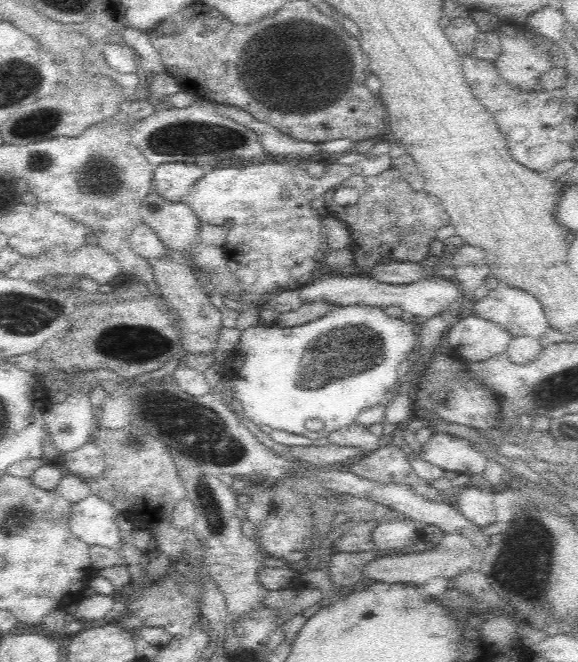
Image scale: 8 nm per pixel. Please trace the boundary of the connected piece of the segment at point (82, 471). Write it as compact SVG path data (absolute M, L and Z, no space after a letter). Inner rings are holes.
M91 440L72 452L60 454L58 461L62 464L61 468L65 473L86 480L102 474L106 466L102 449Z

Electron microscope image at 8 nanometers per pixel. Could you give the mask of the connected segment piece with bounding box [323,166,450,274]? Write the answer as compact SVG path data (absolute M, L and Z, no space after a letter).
M390 167L386 172L377 175L354 175L346 179L341 185L350 186L350 188L357 188L360 195L360 200L354 204L354 206L338 206L336 202L333 202L332 193L335 191L331 189L329 193L324 193L323 197L328 208L332 210L334 218L342 220L346 223L348 229L350 229L350 245L349 248L354 250L353 256L354 262L356 262L356 268L360 268L360 272L368 273L368 270L374 266L374 264L384 264L388 260L382 260L382 258L368 258L368 256L406 256L406 258L398 258L398 260L410 260L410 262L422 262L426 256L428 256L430 242L437 238L437 232L446 224L450 224L448 220L449 216L444 212L442 204L440 204L439 199L435 196L430 196L423 189L420 191L415 191L410 187L407 182L400 182L396 178L398 170L394 170L394 167Z

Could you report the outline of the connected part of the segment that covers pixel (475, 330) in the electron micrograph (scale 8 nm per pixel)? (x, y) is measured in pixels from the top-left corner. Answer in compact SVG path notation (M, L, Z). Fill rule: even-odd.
M476 314L459 318L448 330L451 353L463 362L482 362L504 352L513 336L498 325Z

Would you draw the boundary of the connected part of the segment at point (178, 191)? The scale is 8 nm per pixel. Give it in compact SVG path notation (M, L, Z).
M164 162L154 167L153 189L166 202L180 203L186 201L188 190L206 169L185 162Z

